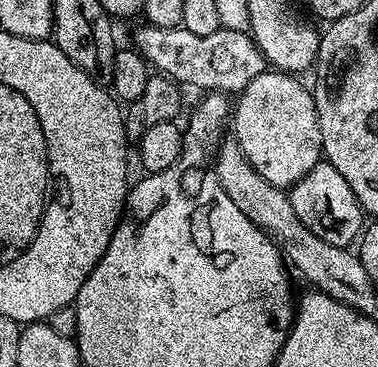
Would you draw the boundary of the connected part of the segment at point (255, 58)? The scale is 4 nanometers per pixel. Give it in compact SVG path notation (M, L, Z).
M145 23L137 31L135 50L144 57L150 68L174 79L178 85L198 87L201 93L239 93L267 69L265 55L257 48L257 43L248 30L236 31L222 27L207 37L199 37L196 33L187 33L183 26L159 29Z

